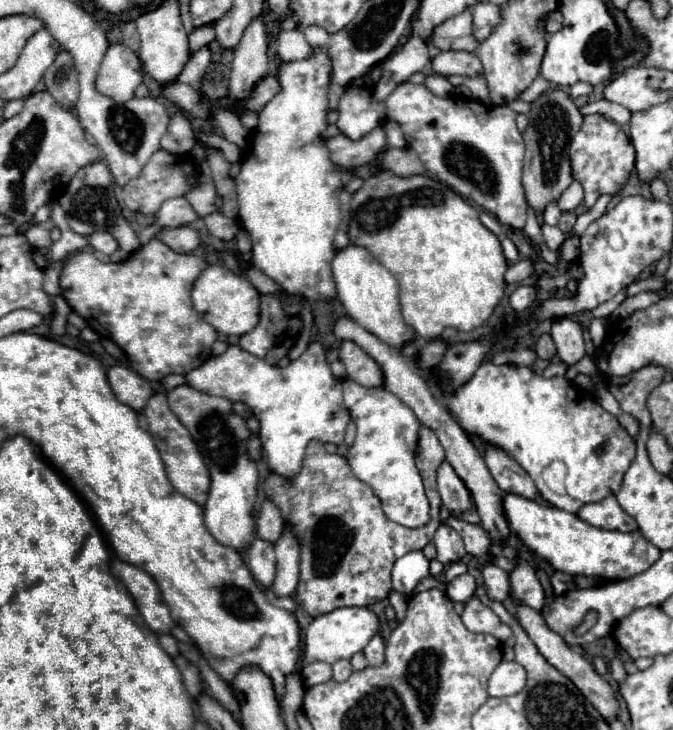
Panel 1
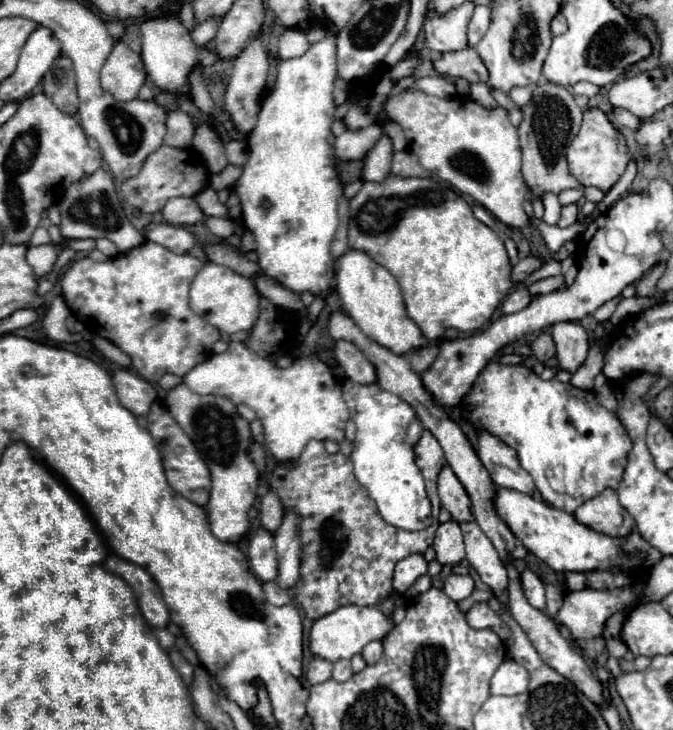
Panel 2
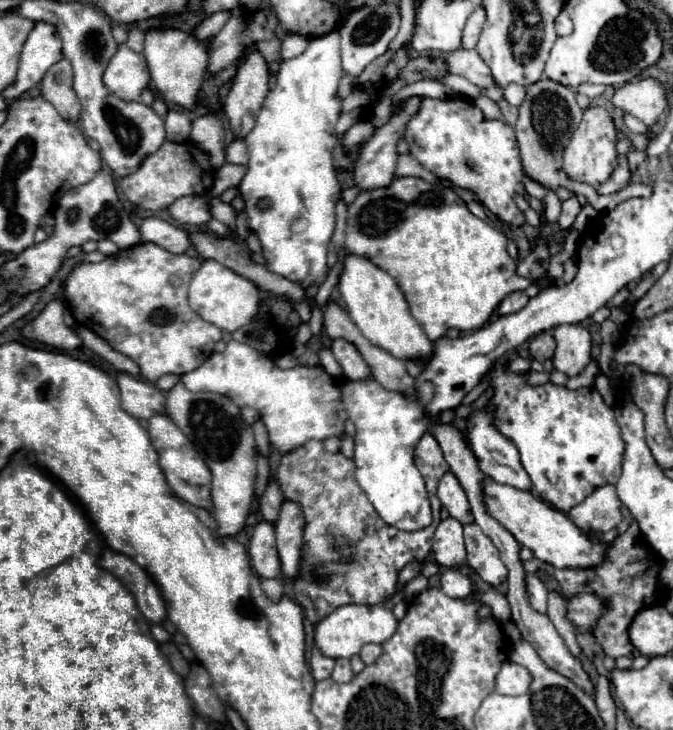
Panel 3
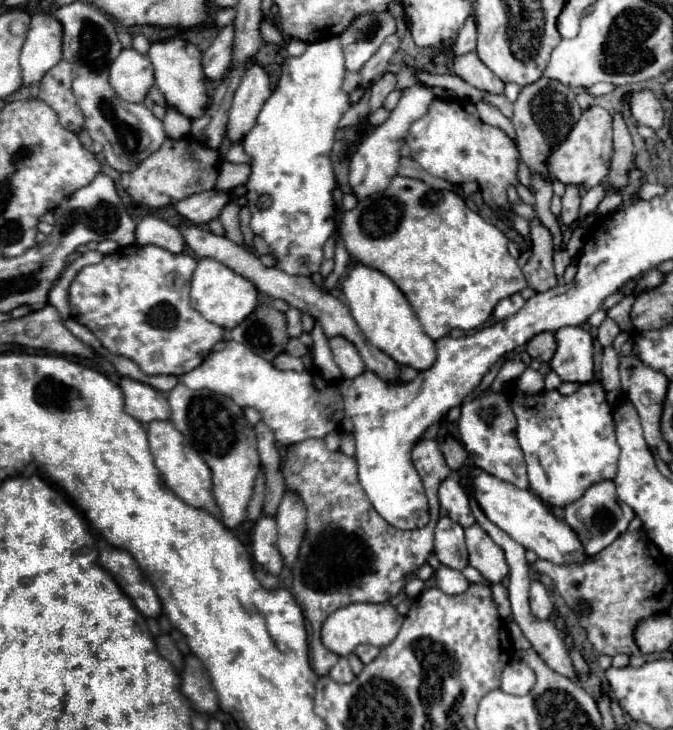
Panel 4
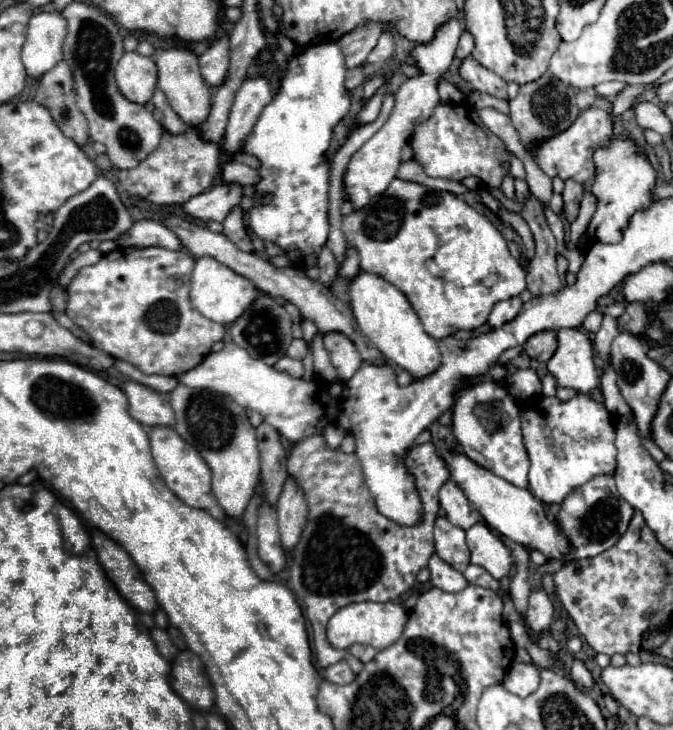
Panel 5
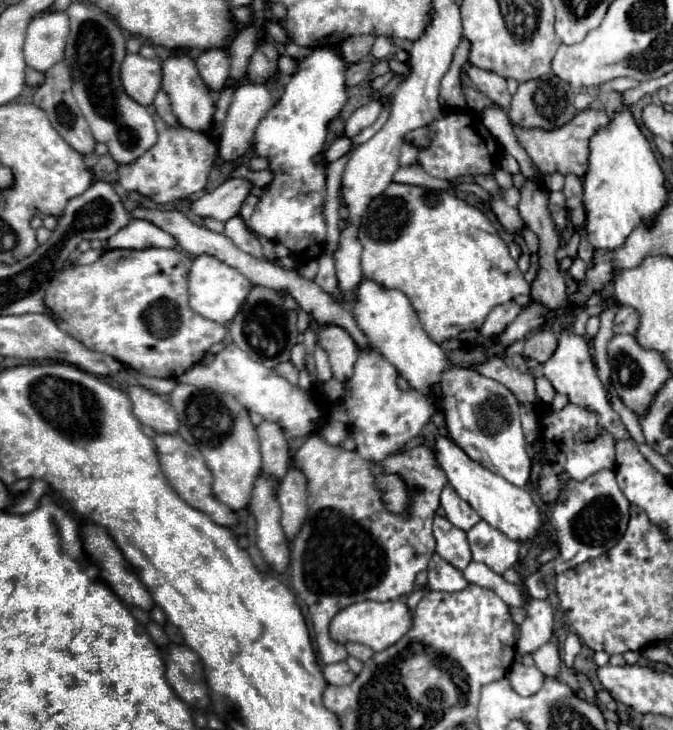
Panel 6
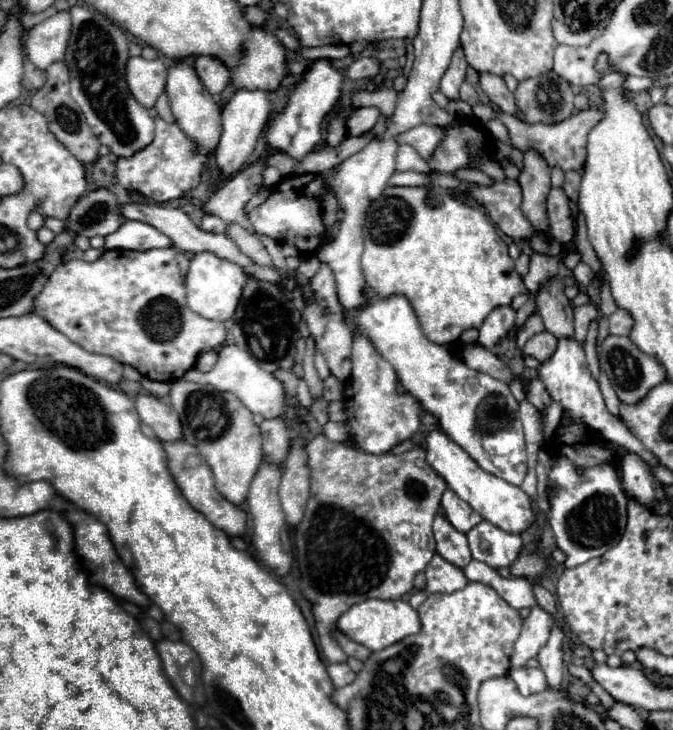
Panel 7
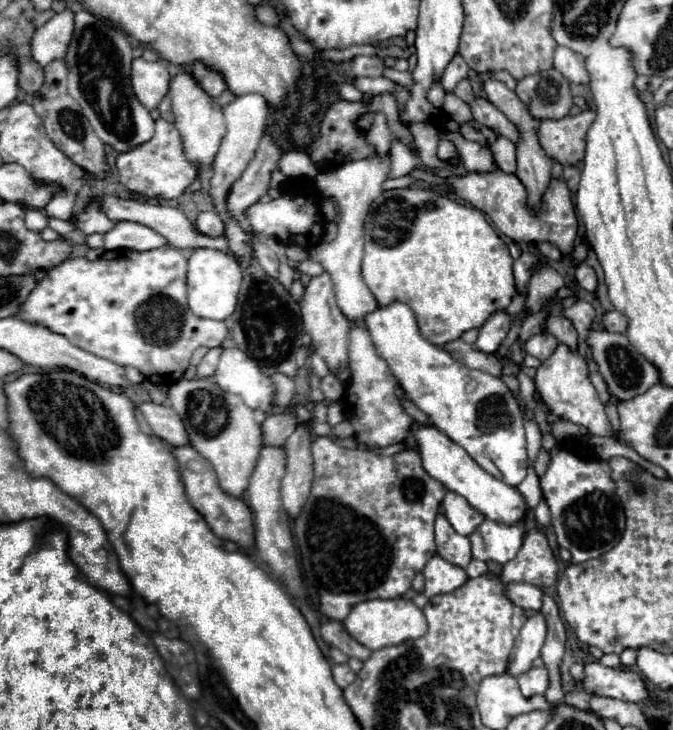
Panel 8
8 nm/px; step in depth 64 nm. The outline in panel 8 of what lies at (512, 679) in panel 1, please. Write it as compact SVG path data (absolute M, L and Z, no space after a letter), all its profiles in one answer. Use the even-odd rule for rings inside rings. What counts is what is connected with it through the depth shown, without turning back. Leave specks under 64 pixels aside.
M544 666L532 668L528 672L524 672L522 676L518 676L518 684L524 696L536 696L536 694L544 694L550 680L548 680L548 670Z

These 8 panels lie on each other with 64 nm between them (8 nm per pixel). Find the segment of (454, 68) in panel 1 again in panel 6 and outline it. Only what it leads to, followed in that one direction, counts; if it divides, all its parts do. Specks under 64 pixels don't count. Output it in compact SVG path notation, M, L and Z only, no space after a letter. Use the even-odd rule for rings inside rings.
M470 66L468 70L468 76L470 80L478 86L478 90L482 94L486 94L494 104L498 104L500 108L508 110L510 108L510 100L512 96L508 94L506 90L506 80L494 72L488 72L488 70L480 70L476 66Z

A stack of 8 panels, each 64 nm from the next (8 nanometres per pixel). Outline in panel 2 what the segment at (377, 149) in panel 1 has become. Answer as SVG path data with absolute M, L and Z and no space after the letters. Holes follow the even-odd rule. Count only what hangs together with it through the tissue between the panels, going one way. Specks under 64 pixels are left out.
M370 124L362 130L346 130L334 142L336 156L340 160L362 160L364 154L372 148L372 144L376 144L380 136L382 128L378 124Z

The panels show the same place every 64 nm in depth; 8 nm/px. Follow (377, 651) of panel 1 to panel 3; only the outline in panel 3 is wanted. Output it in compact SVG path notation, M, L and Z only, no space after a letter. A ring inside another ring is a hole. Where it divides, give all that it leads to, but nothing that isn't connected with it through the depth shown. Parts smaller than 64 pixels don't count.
M364 644L362 650L360 650L360 658L362 658L364 664L374 664L376 658L380 656L380 652L382 652L382 646L378 646L378 644Z

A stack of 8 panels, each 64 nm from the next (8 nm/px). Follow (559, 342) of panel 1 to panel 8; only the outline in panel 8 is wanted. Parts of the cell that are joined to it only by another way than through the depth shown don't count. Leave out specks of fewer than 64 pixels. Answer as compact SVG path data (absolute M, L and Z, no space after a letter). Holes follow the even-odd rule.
M558 344L556 352L538 366L534 384L540 400L556 418L564 418L568 422L586 426L592 436L612 436L604 404L598 400L598 394L588 378L586 362L578 352L572 352L568 346Z

